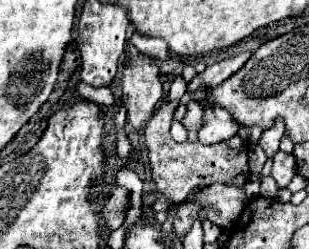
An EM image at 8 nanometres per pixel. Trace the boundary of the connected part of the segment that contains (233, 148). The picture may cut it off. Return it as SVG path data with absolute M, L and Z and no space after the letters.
M178 102L164 104L154 112L154 116L148 120L144 138L148 148L148 162L152 168L152 178L156 182L156 188L162 196L166 196L172 204L180 204L196 186L206 186L212 182L232 184L242 188L248 180L248 146L240 136L234 136L226 142L204 146L198 140L194 142L174 142L170 136L170 120L176 110Z

